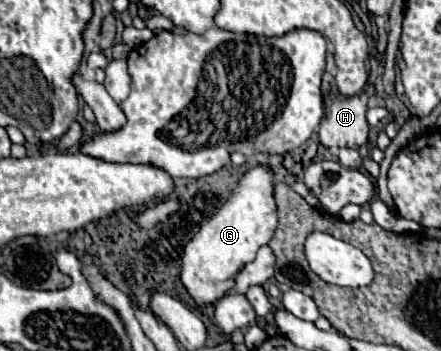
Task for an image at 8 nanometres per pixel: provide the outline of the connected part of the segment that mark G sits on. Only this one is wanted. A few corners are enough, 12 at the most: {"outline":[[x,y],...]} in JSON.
{"outline":[[275,172],[239,176],[183,250],[199,304],[223,298],[275,234]]}

